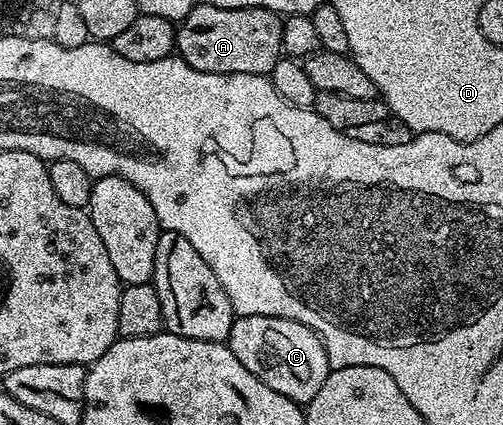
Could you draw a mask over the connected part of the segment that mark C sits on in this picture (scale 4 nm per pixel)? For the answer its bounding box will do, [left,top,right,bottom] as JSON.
[226,314,329,404]

